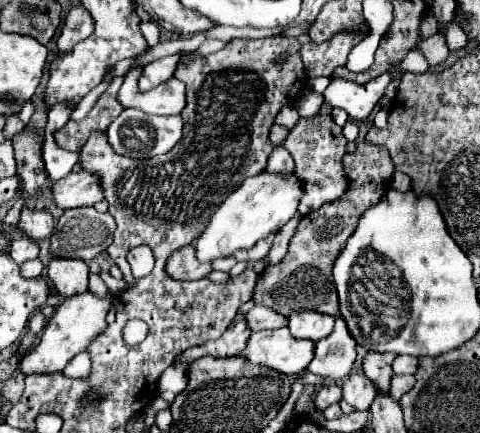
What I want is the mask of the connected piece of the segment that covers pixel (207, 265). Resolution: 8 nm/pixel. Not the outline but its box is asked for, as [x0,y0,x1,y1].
[166,244,212,280]

